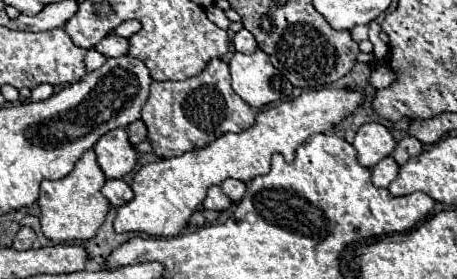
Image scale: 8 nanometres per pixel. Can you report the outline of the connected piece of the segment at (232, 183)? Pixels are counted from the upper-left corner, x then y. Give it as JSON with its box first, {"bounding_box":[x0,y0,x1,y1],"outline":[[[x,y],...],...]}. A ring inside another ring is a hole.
{"bounding_box":[222,179,246,203],"outline":[[[226,179],[226,181],[222,183],[222,191],[224,191],[234,203],[238,203],[238,201],[242,199],[244,191],[246,191],[246,185],[244,185],[242,181],[238,181],[238,179]]]}

